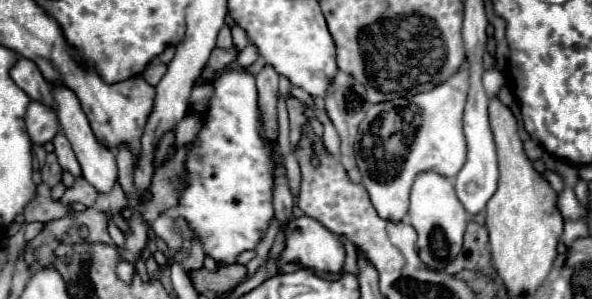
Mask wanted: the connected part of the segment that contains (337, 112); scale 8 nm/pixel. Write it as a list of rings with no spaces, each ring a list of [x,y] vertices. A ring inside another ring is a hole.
[[[338,69],[332,85],[328,87],[328,91],[324,95],[324,107],[342,139],[340,161],[346,167],[350,179],[356,183],[360,181],[360,173],[358,173],[358,167],[352,157],[354,155],[352,145],[354,145],[354,137],[358,133],[358,125],[364,121],[364,117],[370,109],[370,103],[368,103],[368,107],[366,107],[366,103],[368,101],[366,101],[364,85],[356,83],[354,77],[350,77],[350,73],[342,73],[342,69]]]

